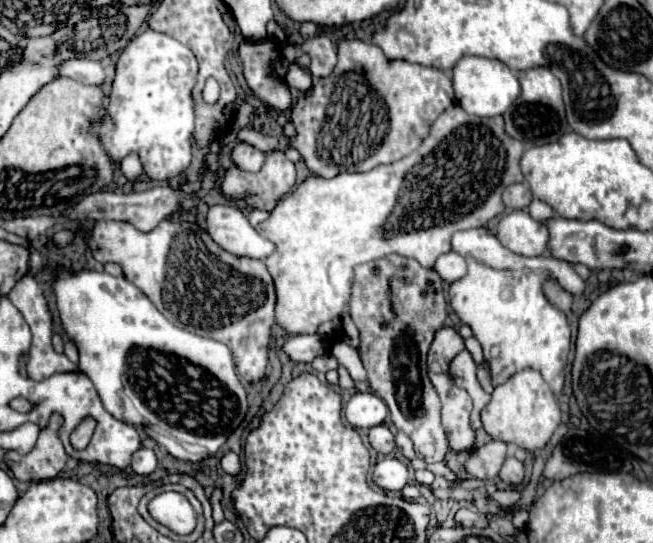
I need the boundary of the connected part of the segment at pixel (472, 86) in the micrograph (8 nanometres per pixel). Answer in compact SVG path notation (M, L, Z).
M463 56L453 66L453 90L457 104L475 116L499 116L503 114L513 100L519 96L519 80L513 70L509 70L501 60L481 58L481 56Z

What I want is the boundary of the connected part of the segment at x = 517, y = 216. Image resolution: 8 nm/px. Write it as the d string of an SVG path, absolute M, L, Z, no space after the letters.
M513 210L501 216L497 224L499 242L521 256L541 256L549 244L545 224L533 220L525 210Z

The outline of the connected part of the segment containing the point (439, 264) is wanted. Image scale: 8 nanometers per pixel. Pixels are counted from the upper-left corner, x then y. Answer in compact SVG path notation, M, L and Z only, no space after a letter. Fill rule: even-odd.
M447 252L435 260L433 270L443 278L443 282L453 284L467 272L467 262L457 252Z

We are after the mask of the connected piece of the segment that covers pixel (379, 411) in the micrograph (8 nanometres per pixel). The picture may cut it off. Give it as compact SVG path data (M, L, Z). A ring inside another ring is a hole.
M357 392L345 406L345 418L353 428L373 428L383 424L389 415L387 404L374 392Z

